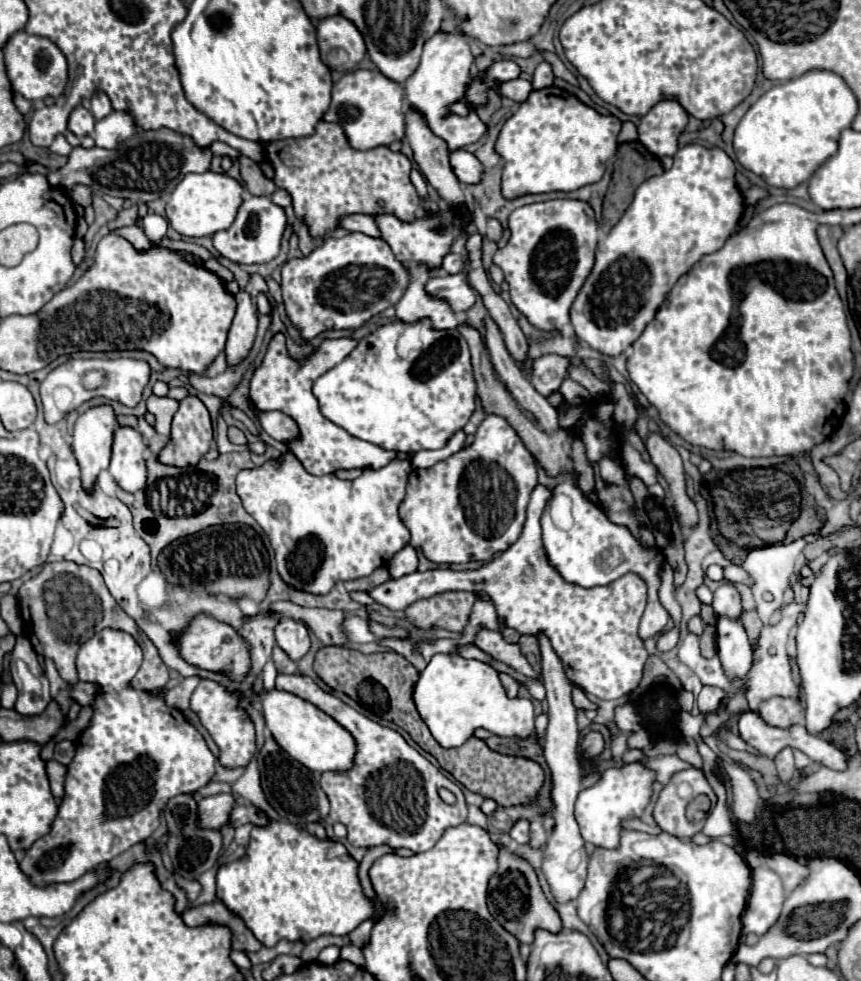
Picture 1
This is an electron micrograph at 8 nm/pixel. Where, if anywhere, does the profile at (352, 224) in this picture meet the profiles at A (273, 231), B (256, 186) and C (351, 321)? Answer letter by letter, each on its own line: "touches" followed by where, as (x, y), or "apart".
A: apart
B: apart
C: touches (365, 233)

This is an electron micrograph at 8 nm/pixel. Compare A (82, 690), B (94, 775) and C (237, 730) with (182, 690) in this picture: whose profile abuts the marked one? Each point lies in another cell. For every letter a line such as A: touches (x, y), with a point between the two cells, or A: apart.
A: apart
B: touches (167, 704)
C: touches (192, 692)

